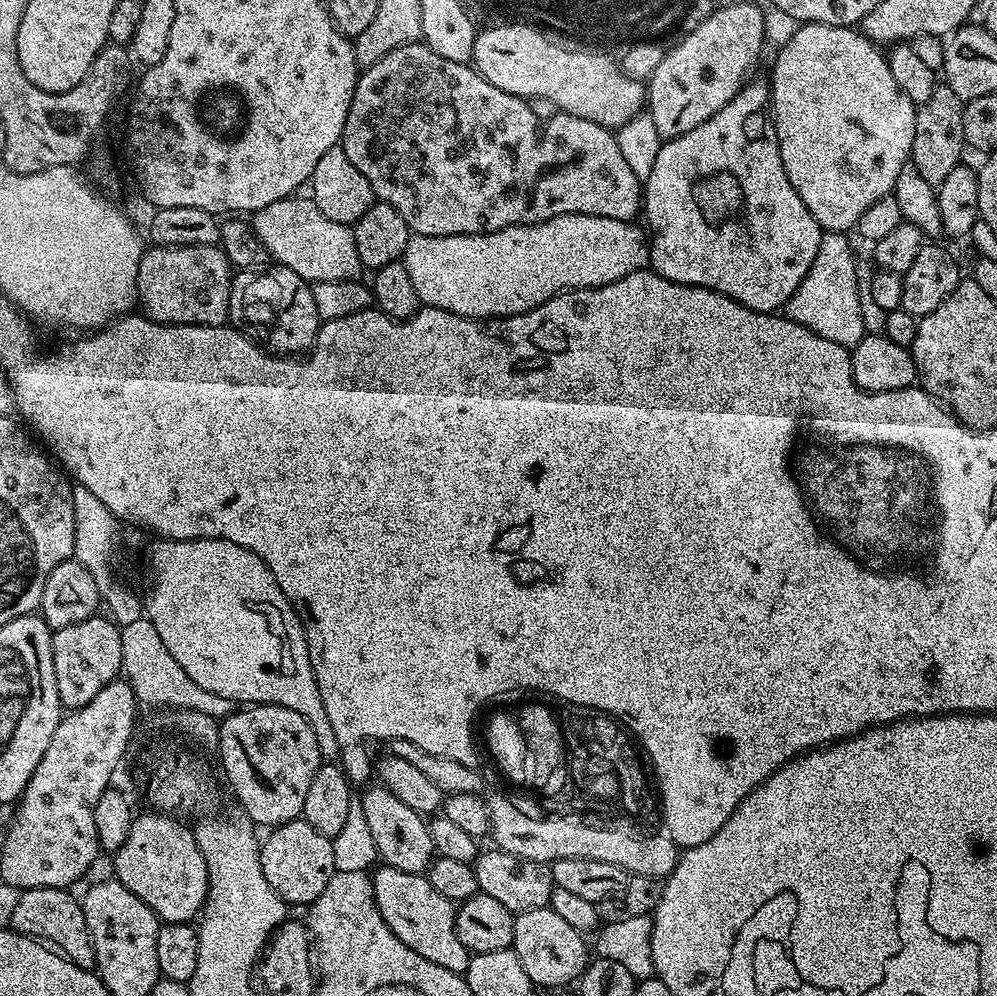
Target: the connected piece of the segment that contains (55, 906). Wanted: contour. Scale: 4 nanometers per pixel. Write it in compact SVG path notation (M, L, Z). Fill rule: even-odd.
M25 888L12 908L11 927L24 936L34 936L47 942L70 962L89 970L96 967L96 951L86 926L86 914L80 900L62 888Z

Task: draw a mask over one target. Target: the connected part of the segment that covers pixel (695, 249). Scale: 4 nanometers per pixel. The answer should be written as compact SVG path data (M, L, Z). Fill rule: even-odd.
M749 79L742 88L716 114L707 118L701 125L696 126L672 140L665 140L658 150L658 158L654 158L654 167L650 169L650 178L642 181L642 216L648 219L647 231L650 233L650 268L662 278L679 284L689 284L699 288L709 288L718 294L737 300L755 312L775 313L783 309L788 299L798 290L802 278L814 266L814 258L818 258L822 229L820 223L806 210L806 202L798 198L794 186L784 169L780 157L780 147L776 137L776 128L772 124L772 101L770 88L767 83L760 80Z

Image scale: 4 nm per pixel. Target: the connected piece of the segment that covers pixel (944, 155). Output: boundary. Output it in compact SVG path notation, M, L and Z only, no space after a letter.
M938 86L930 99L922 102L916 109L916 121L914 122L914 142L912 143L912 155L910 163L918 166L918 174L926 178L933 186L939 186L950 175L954 166L962 163L963 152L966 152L964 143L964 117L965 101L954 94L947 86Z

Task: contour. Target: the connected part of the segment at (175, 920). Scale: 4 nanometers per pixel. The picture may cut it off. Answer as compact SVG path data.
M147 810L135 817L130 826L130 834L126 834L126 842L111 857L112 864L116 867L115 879L130 890L130 894L138 894L150 910L161 922L165 924L187 924L195 921L201 915L204 900L208 896L208 871L206 862L202 858L202 850L196 845L196 834L191 827L179 824L179 819L168 814L157 814L155 811Z

